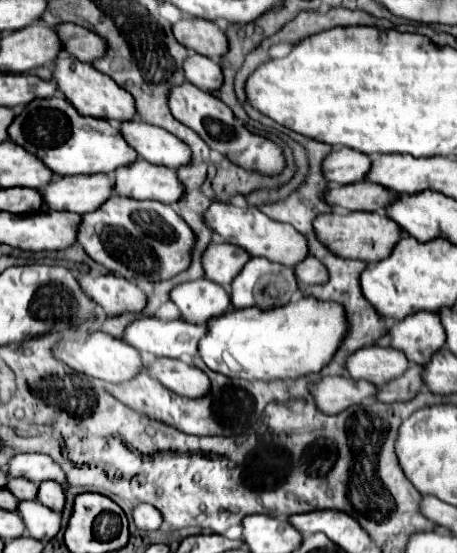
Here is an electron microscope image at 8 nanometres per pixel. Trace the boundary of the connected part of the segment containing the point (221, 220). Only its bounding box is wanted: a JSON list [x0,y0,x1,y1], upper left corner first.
[204,201,308,265]

